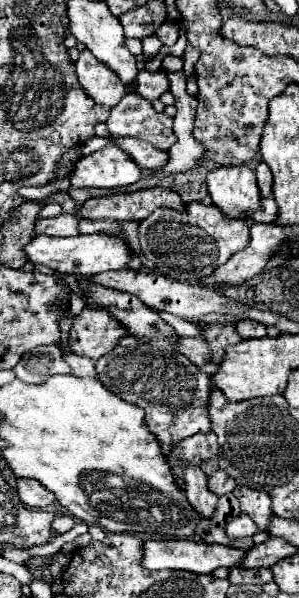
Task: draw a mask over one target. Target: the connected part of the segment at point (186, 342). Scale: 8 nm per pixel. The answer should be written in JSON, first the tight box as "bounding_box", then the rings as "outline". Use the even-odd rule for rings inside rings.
{"bounding_box":[175,336,209,368],"outline":[[[181,336],[177,340],[175,346],[177,352],[181,352],[183,356],[187,356],[193,364],[197,364],[199,368],[203,368],[209,362],[209,350],[207,350],[207,342],[203,338],[187,338]]]}

